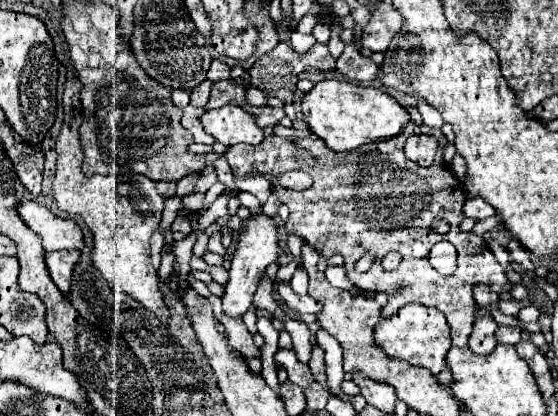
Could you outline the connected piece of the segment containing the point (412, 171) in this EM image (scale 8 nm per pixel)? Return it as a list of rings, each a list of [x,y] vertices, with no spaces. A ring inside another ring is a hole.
[[[408,123],[404,127],[404,131],[398,135],[398,137],[392,137],[392,139],[384,139],[380,143],[370,143],[368,147],[360,147],[360,149],[354,149],[352,151],[336,152],[326,147],[326,143],[316,137],[314,133],[304,137],[304,139],[284,139],[284,137],[276,137],[276,135],[268,135],[264,139],[264,143],[260,143],[258,147],[252,147],[252,145],[246,145],[246,143],[238,143],[238,145],[232,145],[228,147],[226,151],[226,159],[228,159],[228,165],[232,167],[232,173],[236,177],[246,177],[246,175],[266,175],[268,179],[274,179],[276,175],[282,175],[290,169],[302,169],[302,171],[308,171],[312,177],[314,177],[314,185],[306,191],[292,191],[292,189],[284,189],[276,183],[272,183],[272,191],[276,191],[278,195],[278,201],[280,203],[286,203],[288,209],[290,209],[290,217],[286,221],[286,233],[288,235],[298,235],[304,243],[308,243],[312,249],[316,249],[324,259],[340,253],[344,257],[344,267],[346,267],[346,275],[348,279],[354,283],[354,287],[362,289],[362,291],[382,291],[388,295],[388,305],[382,309],[382,317],[388,317],[392,315],[394,311],[398,311],[402,305],[406,303],[422,303],[422,305],[430,305],[430,307],[436,307],[438,311],[442,311],[448,319],[448,325],[450,325],[450,331],[452,331],[452,345],[456,347],[464,347],[468,345],[468,337],[470,337],[470,331],[472,331],[472,325],[474,325],[474,313],[476,313],[476,301],[472,297],[472,289],[476,283],[486,283],[488,287],[492,287],[492,291],[510,291],[512,283],[506,279],[504,275],[504,269],[502,265],[496,261],[494,253],[484,245],[484,239],[474,235],[474,233],[462,233],[458,227],[464,219],[462,215],[462,205],[466,201],[466,193],[462,191],[462,181],[456,179],[448,169],[446,165],[442,163],[436,163],[432,167],[418,167],[414,161],[406,159],[402,147],[406,143],[406,139],[410,135],[432,135],[432,137],[440,137],[442,131],[438,129],[432,129],[432,127],[416,127],[414,123]],[[298,149],[304,149],[308,151],[312,157],[314,157],[314,163],[308,165],[308,163],[300,163],[296,159],[296,151]],[[436,217],[442,217],[446,219],[452,229],[446,233],[446,235],[438,235],[434,231],[430,231],[430,221],[436,219]],[[438,241],[450,241],[456,251],[458,251],[458,271],[456,275],[452,277],[442,277],[438,275],[438,271],[428,263],[428,253],[430,253],[430,247]],[[368,249],[374,249],[378,253],[374,265],[370,267],[370,271],[366,273],[358,273],[354,271],[354,263],[360,255],[364,255],[364,251]],[[390,251],[396,251],[402,255],[402,263],[408,267],[408,277],[398,277],[398,271],[390,273],[390,271],[384,271],[382,269],[382,259],[390,253]]]

